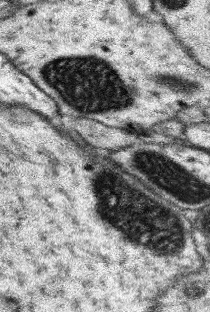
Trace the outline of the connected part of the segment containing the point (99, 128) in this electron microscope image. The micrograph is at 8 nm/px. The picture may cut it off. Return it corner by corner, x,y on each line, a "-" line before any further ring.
74,118
72,123
74,123
74,130
87,143
92,143
99,149
111,151
135,144
138,141
134,131
111,128
88,118

